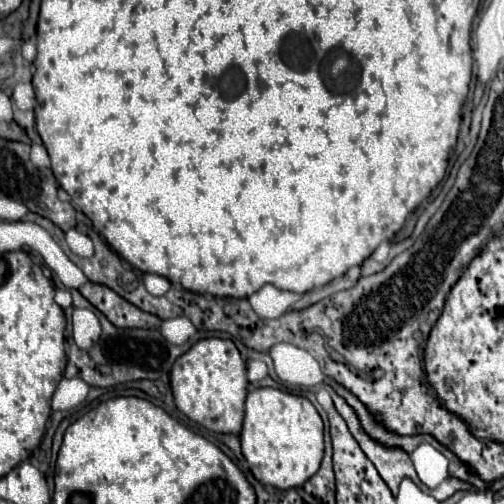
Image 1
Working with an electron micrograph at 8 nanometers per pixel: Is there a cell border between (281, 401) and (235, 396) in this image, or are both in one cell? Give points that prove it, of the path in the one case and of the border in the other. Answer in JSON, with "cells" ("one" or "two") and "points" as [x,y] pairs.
{"cells":"two","points":[[239,435],[241,433],[244,420],[245,402],[248,396],[248,391],[250,389]]}

